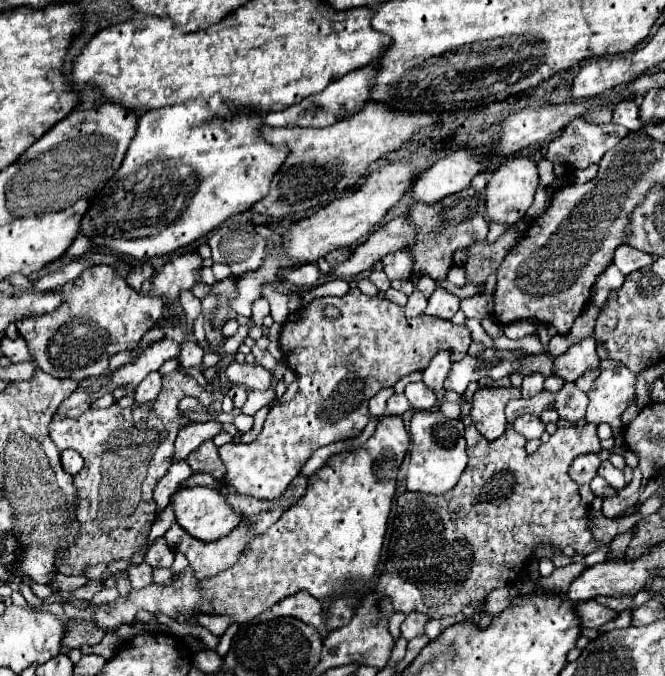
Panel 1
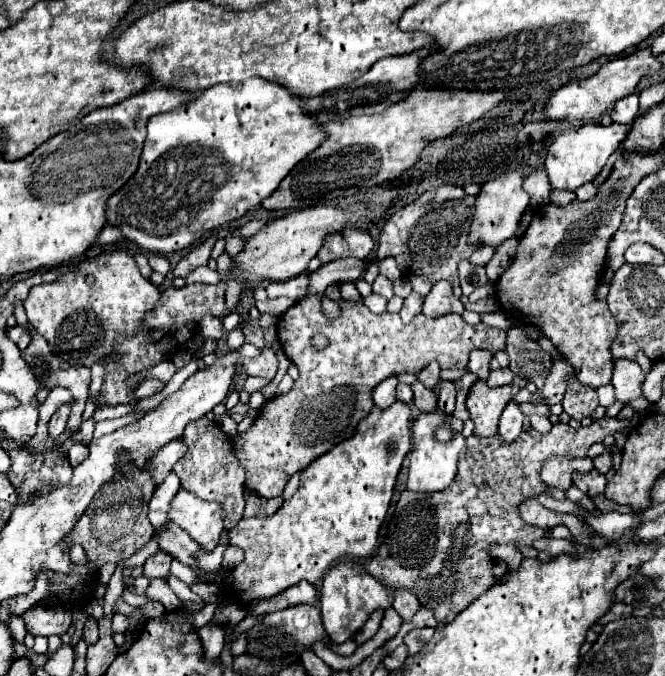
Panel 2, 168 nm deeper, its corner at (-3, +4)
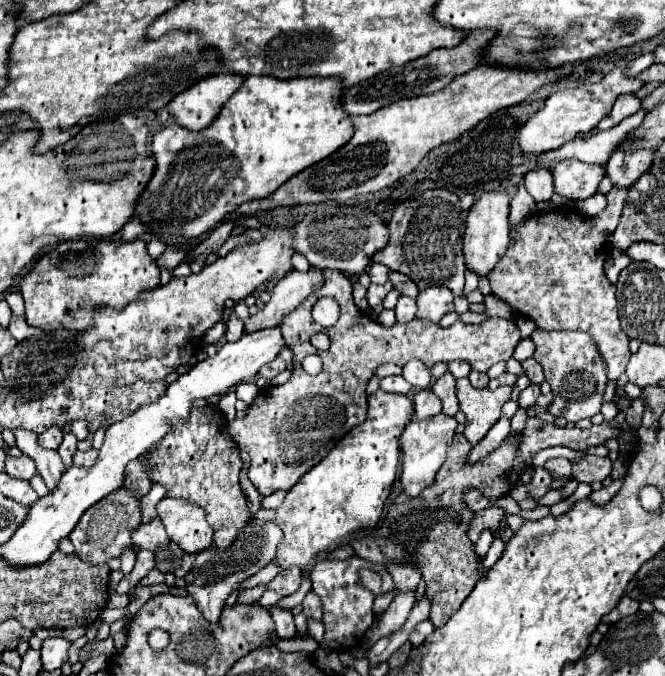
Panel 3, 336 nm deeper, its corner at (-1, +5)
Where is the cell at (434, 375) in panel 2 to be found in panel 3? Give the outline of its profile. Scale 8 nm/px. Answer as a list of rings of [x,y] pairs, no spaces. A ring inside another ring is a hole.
[[[408,361],[402,367],[402,377],[416,389],[426,389],[430,385],[430,371],[426,365],[422,365],[420,361]]]

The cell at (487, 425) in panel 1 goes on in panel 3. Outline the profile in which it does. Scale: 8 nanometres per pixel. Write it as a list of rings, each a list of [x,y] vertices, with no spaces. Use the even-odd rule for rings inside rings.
[[[468,379],[456,381],[456,397],[460,401],[460,409],[468,419],[464,437],[468,439],[470,445],[476,445],[500,419],[500,409],[506,401],[510,401],[510,393],[512,387],[508,385],[490,391],[490,389],[472,387]]]

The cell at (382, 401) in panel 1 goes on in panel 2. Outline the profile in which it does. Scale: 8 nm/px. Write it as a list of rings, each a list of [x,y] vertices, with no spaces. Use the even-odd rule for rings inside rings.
[[[392,376],[392,378],[386,378],[384,382],[380,382],[374,388],[374,404],[378,408],[388,408],[388,406],[392,406],[396,402],[396,396],[394,396],[396,384],[398,384],[398,378]]]

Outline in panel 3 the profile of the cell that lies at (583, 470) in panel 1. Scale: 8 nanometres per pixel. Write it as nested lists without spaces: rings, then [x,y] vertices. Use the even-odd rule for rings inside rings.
[[[538,467],[538,469],[536,469],[536,473],[534,473],[534,477],[532,477],[532,481],[526,485],[526,487],[528,487],[530,497],[540,499],[542,495],[546,495],[546,493],[548,493],[550,483],[552,483],[552,475],[550,475],[544,467]]]

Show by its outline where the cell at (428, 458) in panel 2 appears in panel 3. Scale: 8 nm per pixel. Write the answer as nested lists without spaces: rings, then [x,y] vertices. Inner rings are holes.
[[[444,413],[424,419],[424,421],[412,421],[404,433],[400,435],[400,451],[402,451],[402,473],[400,473],[400,485],[410,497],[418,497],[420,491],[428,485],[434,483],[436,473],[440,471],[444,459],[446,459],[446,449],[452,443],[454,429],[456,429],[456,419],[448,417]]]

